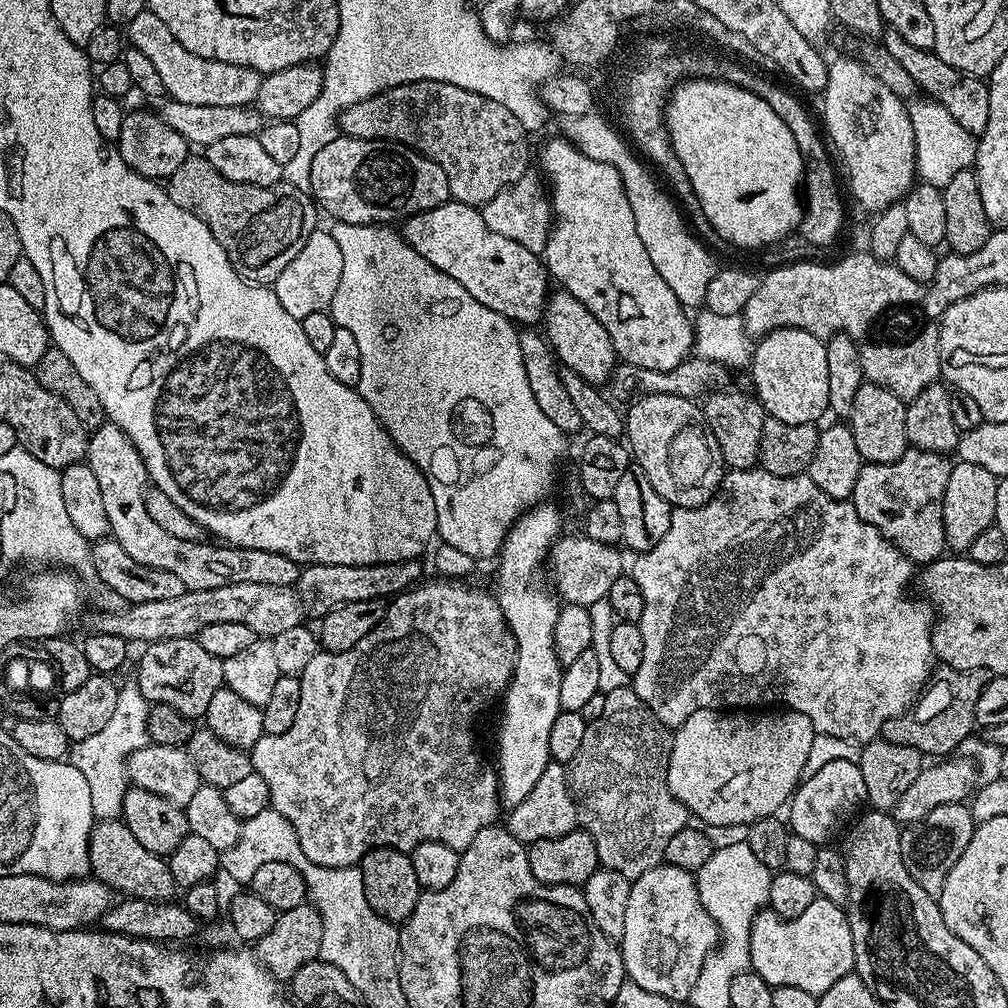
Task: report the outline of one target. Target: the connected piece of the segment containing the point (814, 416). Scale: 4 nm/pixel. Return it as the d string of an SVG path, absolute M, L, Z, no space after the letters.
M779 328L751 349L751 372L754 395L771 419L816 424L819 416L828 412L826 343L821 337L797 328Z

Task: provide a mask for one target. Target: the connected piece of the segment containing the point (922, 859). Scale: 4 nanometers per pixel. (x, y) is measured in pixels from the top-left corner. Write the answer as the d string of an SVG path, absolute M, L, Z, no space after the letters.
M961 802L938 806L938 810L930 810L930 814L926 814L926 818L907 825L901 831L902 862L906 866L910 878L914 878L914 882L918 882L918 886L922 886L922 890L926 890L926 894L937 898L942 894L946 874L950 874L950 870L954 870L954 862L958 862L958 858L962 858L966 846L970 846L970 838L974 834L977 823L978 821L972 816L971 807L967 803Z

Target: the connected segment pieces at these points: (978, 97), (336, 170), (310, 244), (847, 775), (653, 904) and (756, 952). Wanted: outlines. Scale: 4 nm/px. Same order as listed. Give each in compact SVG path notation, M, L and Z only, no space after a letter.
M885 27L882 33L882 46L890 50L891 56L910 73L910 78L914 78L917 89L925 97L946 106L946 110L950 110L950 115L959 124L966 126L971 136L981 136L986 130L986 122L990 122L990 94L987 83L981 77L971 76L962 70L954 70L954 66L942 62L942 58L938 58L938 54L931 48L913 46L911 42L906 42L906 38L902 38L902 34L898 34L890 27Z
M343 134L314 154L310 186L313 201L323 211L325 208L333 221L342 224L388 226L393 223L391 220L400 222L418 216L447 204L450 199L450 182L446 182L446 170L438 162L430 162L430 158L402 144L359 140Z
M317 228L302 246L294 261L282 270L276 281L273 281L273 292L286 312L300 321L309 314L325 311L331 305L341 281L342 267L342 250L339 249L331 231Z
M856 760L826 762L822 770L805 775L801 779L787 805L786 820L793 833L806 838L807 842L824 846L832 842L836 831L838 836L841 829L861 811L860 803L863 805L867 799L866 781L862 779L862 770Z
M662 863L632 881L630 899L626 901L626 928L618 941L624 959L624 974L631 983L673 1002L687 1001L694 990L694 982L698 982L698 974L702 974L704 963L713 955L717 944L716 923L710 918L706 906L702 906L693 873Z
M818 898L793 920L784 920L770 910L762 910L754 918L750 968L774 990L795 986L819 998L838 978L853 975L855 967L854 934L850 934L848 913L839 904Z

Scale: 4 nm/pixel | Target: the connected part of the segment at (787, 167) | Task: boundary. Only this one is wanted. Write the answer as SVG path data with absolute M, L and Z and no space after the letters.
M688 78L677 83L674 91L667 97L666 123L672 149L678 158L678 162L682 162L682 170L686 170L686 178L690 178L690 186L694 186L694 194L698 194L702 214L706 214L708 224L721 236L725 245L731 246L733 244L736 248L760 248L760 250L764 250L779 243L785 236L790 236L799 229L802 215L802 181L804 178L802 154L798 150L798 142L794 142L794 134L790 134L790 126L786 126L786 122L782 122L782 118L778 118L778 114L774 110L770 110L770 106L766 106L766 102L762 102L762 98L758 98L758 94L754 94L745 88L739 88L736 84L728 84L724 80Z

